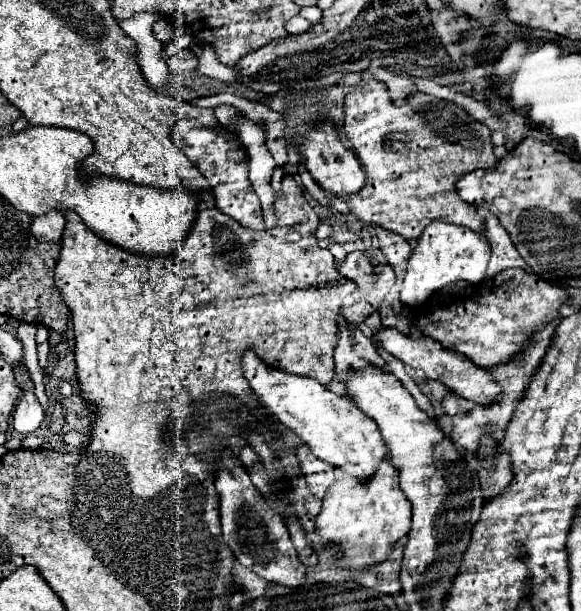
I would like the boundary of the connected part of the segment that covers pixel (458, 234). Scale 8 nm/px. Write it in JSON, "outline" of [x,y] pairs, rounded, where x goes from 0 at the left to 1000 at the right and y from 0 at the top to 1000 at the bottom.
{"outline":[[[744,362],[723,385],[719,401],[706,417],[688,489],[695,499],[709,506],[726,506],[747,480],[754,480],[771,466],[781,466],[788,460],[802,460],[809,466],[830,466],[836,460],[840,424],[843,424],[843,401],[826,381],[764,362]]]}

